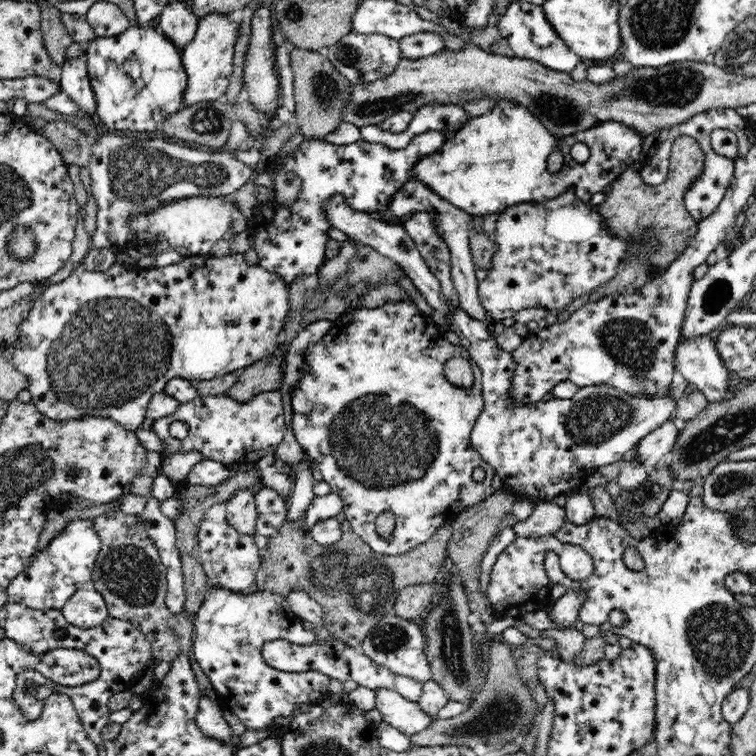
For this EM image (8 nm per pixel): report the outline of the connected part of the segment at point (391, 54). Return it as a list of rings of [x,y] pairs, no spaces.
[[[350,32],[343,36],[339,42],[328,47],[327,57],[336,67],[352,83],[373,83],[375,80],[383,79],[391,75],[396,65],[402,58],[402,50],[400,42],[395,38],[384,36],[383,34],[356,34]]]

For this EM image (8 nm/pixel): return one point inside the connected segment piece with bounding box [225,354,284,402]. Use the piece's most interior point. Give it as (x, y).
(260, 377)

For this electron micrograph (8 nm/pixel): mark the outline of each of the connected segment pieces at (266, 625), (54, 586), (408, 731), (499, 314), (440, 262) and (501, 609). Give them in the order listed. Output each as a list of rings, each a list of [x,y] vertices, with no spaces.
[[[207,585],[207,595],[195,614],[195,640],[193,653],[196,662],[208,676],[217,692],[218,703],[232,711],[241,724],[248,730],[271,729],[271,724],[278,716],[290,716],[298,703],[307,703],[323,698],[329,693],[330,677],[323,672],[284,672],[266,664],[261,650],[265,643],[278,639],[294,644],[307,645],[314,642],[314,631],[308,630],[302,620],[290,608],[285,596],[270,591],[237,593],[224,587]]]
[[[72,520],[48,546],[35,554],[32,564],[11,580],[6,591],[9,602],[22,603],[36,610],[61,610],[80,589],[91,585],[96,558],[101,549],[101,538],[92,520]]]
[[[378,688],[375,691],[375,708],[389,726],[408,737],[422,732],[433,721],[433,718],[420,708],[418,702],[412,702],[399,692],[387,688]]]
[[[566,194],[540,203],[526,202],[509,206],[499,214],[492,235],[498,248],[486,279],[479,282],[478,293],[482,307],[490,312],[494,322],[502,322],[528,308],[568,307],[573,299],[591,294],[615,278],[631,250],[624,239],[612,237],[606,232],[602,217],[589,202]]]
[[[416,212],[402,222],[406,232],[414,239],[422,259],[437,277],[446,301],[453,308],[460,308],[457,291],[453,286],[451,276],[450,249],[437,232],[435,219],[428,212]]]
[[[554,535],[538,537],[516,537],[497,557],[487,586],[488,600],[497,619],[507,616],[520,618],[528,612],[536,612],[550,599],[551,587],[545,571],[544,561],[550,551],[564,546]]]

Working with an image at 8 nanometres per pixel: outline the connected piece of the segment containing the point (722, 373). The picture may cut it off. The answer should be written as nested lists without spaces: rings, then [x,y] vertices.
[[[696,336],[680,340],[674,352],[674,364],[676,375],[685,379],[691,389],[699,391],[708,402],[722,402],[728,400],[730,393],[730,379],[728,369],[724,367],[724,361],[716,350],[715,342],[709,336]]]

